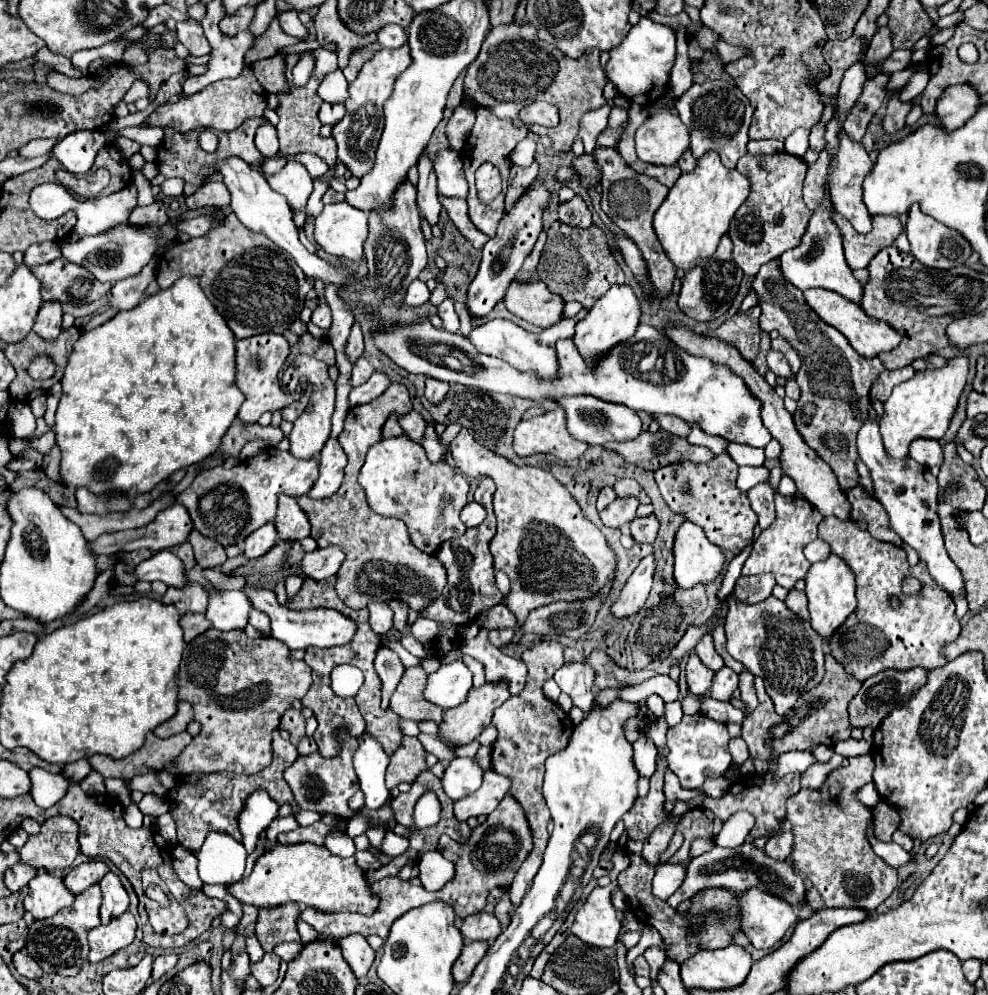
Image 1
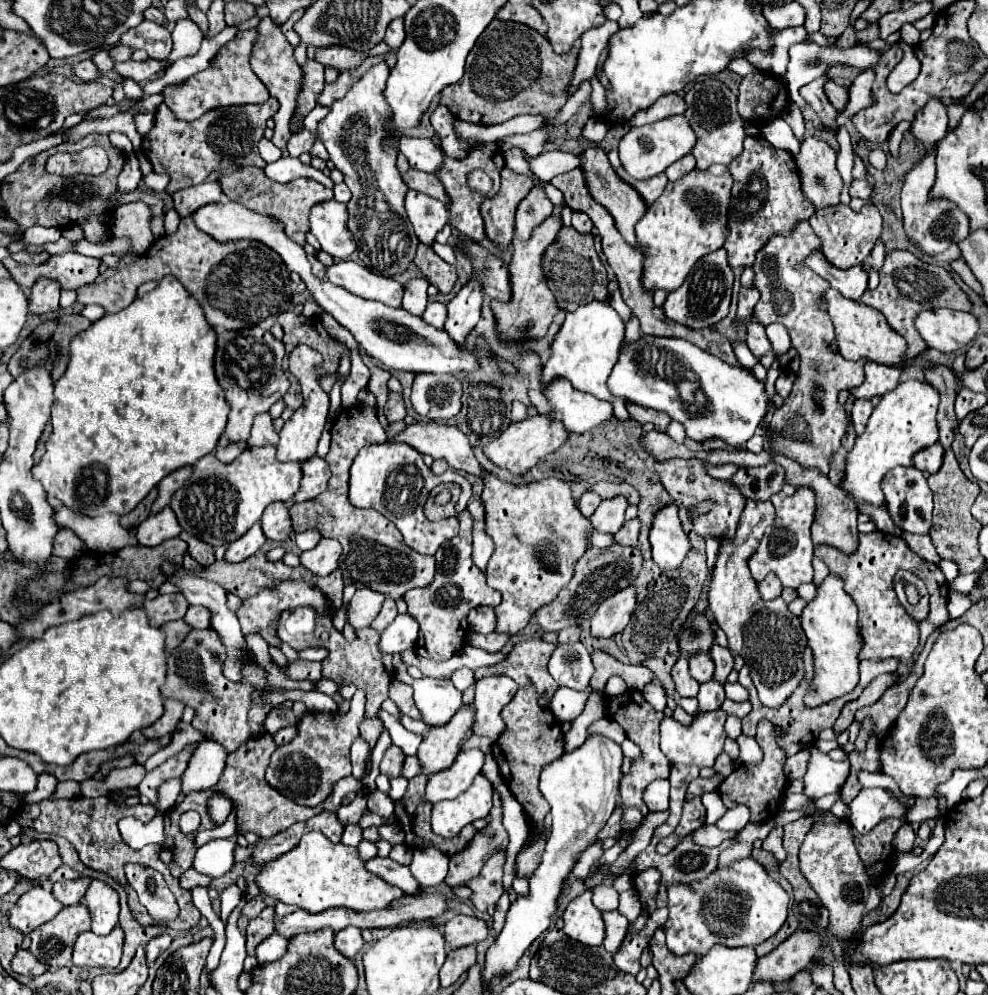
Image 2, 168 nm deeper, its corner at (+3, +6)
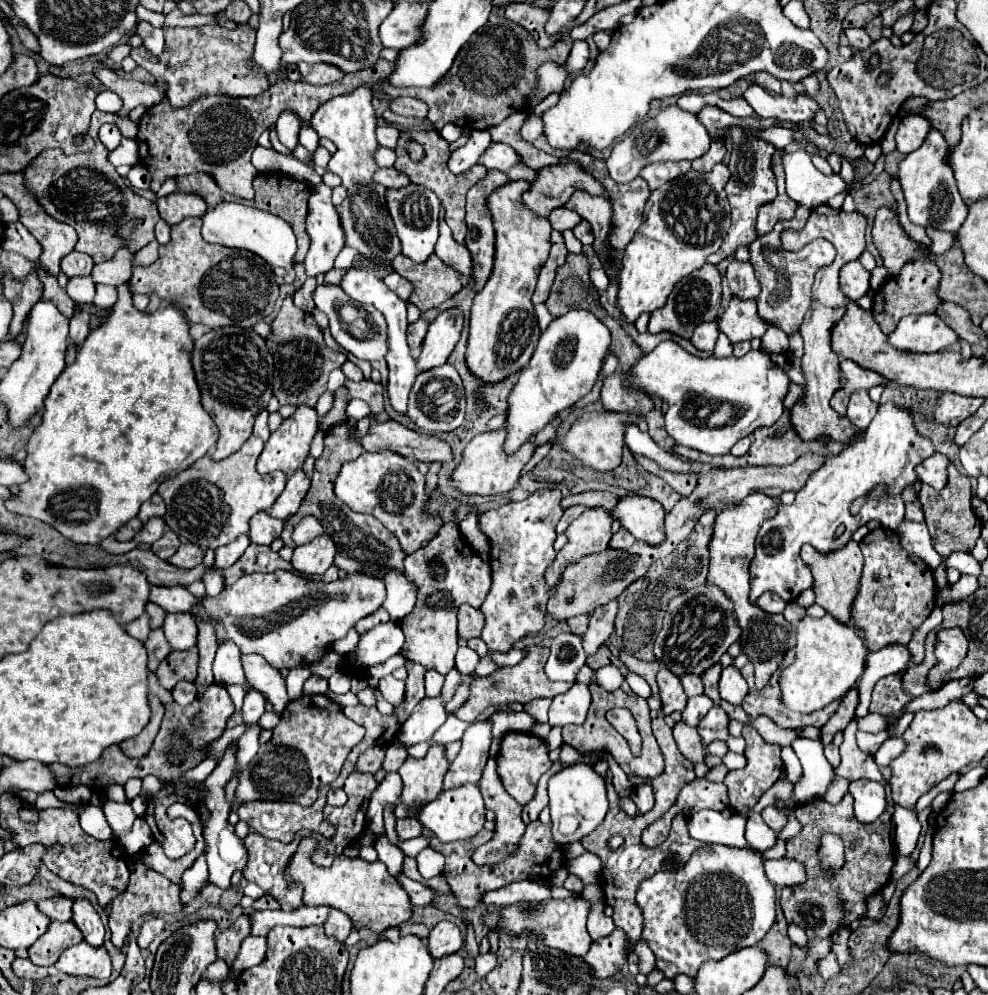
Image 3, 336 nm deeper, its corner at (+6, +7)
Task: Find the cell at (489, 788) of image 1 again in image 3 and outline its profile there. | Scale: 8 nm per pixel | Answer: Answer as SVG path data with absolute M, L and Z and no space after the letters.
M467 783L467 785L455 787L455 789L441 791L439 797L435 801L427 803L417 817L441 841L447 843L447 841L457 841L457 839L473 837L477 831L481 831L483 823L485 823L485 811L487 809L485 809L485 801L483 801L483 795L481 795L479 787L473 785L473 783Z

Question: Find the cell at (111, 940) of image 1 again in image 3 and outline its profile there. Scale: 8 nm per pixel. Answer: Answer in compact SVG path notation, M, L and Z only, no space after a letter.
M81 941L65 949L55 967L67 975L91 975L97 979L107 979L111 975L111 957L103 945L93 947L87 941Z

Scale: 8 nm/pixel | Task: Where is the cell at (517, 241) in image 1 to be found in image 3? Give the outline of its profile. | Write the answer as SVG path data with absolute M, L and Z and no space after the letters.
M447 309L435 317L435 321L429 325L421 355L417 359L419 371L439 367L447 361L447 357L455 349L457 341L461 339L463 321L465 319L463 319L461 309Z

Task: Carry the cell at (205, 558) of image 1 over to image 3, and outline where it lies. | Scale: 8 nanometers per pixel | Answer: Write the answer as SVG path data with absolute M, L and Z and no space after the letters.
M183 543L177 549L177 553L169 559L169 563L177 565L181 569L193 569L193 567L197 567L197 565L203 563L203 555L205 555L205 551L199 545L195 545L195 543Z

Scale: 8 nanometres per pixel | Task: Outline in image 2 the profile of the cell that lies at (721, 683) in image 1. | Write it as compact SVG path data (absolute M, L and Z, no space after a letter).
M710 680L710 682L700 686L696 700L698 700L698 712L696 714L706 714L712 710L718 710L724 702L724 686L718 684L716 680Z

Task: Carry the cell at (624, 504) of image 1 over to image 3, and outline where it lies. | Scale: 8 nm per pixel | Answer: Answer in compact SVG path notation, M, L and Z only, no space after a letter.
M601 507L585 509L565 531L569 537L569 543L559 551L553 565L545 571L547 585L553 587L557 583L557 579L563 575L569 561L577 561L583 555L599 553L607 549L613 535L611 523L613 523L611 511Z

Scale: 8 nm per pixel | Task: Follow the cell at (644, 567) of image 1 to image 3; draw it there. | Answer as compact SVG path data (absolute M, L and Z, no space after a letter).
M613 599L607 605L595 609L595 613L589 617L589 627L585 631L583 649L587 655L593 655L615 631L615 615L619 611L619 601Z

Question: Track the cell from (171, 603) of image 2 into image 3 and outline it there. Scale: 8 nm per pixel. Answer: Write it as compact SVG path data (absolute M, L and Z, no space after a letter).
M143 613L141 617L137 617L137 619L133 619L131 623L127 623L127 625L125 625L125 629L127 629L127 633L131 633L135 639L145 641L145 639L147 639L147 635L151 633L149 615L147 615L147 613Z

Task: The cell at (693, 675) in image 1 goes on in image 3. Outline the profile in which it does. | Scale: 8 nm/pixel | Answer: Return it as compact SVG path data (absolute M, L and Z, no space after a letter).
M661 667L661 671L657 673L657 685L659 685L659 695L663 701L663 713L671 715L673 711L683 711L687 705L687 695L681 687L679 677L667 669Z

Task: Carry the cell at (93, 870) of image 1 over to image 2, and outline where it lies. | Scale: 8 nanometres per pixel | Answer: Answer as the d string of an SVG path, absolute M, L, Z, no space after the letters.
M76 878L76 880L64 880L64 882L56 882L52 886L52 896L62 904L62 906L74 906L80 904L86 888L90 884L90 878Z

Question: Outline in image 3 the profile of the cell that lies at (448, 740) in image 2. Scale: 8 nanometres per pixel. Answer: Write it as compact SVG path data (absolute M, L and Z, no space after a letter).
M431 743L427 755L423 759L407 757L399 775L403 779L401 801L407 805L425 805L441 793L443 777L449 769L449 761L445 755L445 745Z

